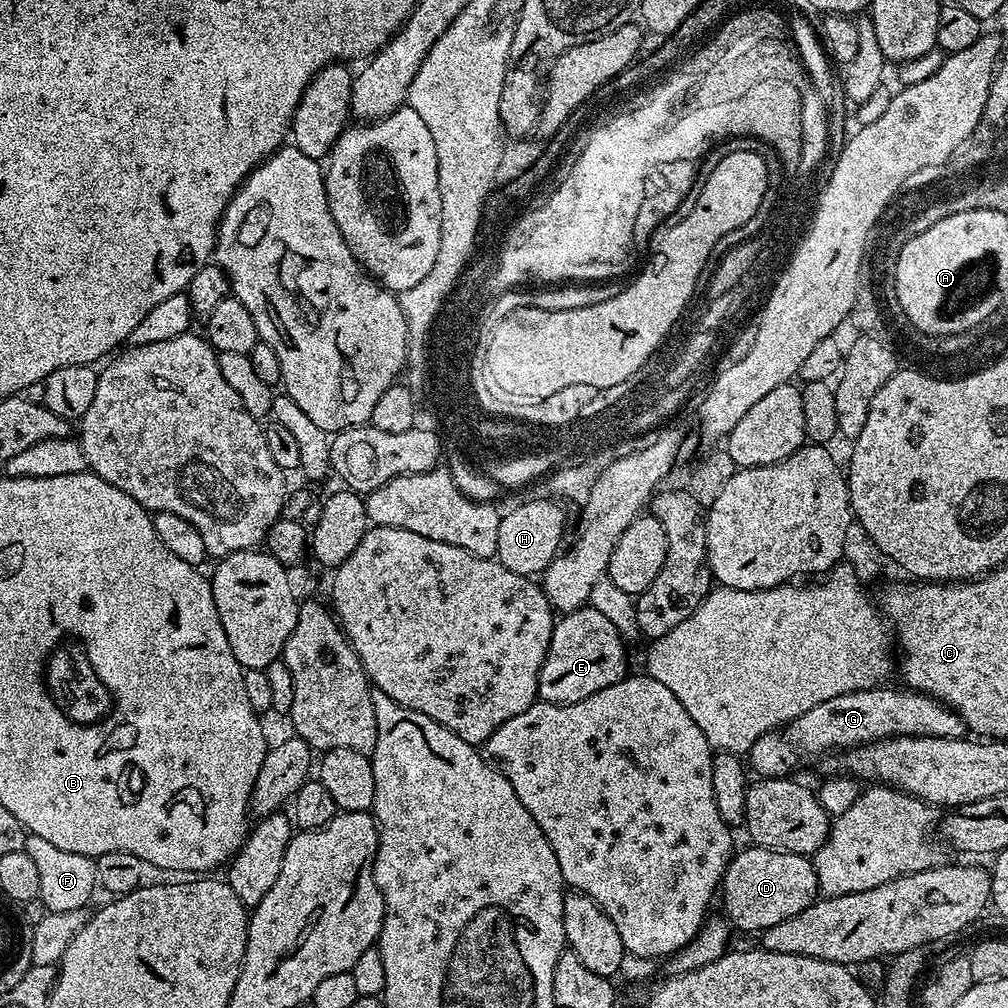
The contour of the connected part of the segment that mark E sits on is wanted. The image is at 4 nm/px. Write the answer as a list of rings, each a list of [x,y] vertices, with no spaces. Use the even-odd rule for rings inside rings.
[[[590,606],[563,613],[552,625],[550,646],[540,667],[538,696],[549,704],[573,704],[598,694],[606,686],[624,679],[628,668],[625,637],[606,618]],[[628,668],[628,669],[627,669]]]

